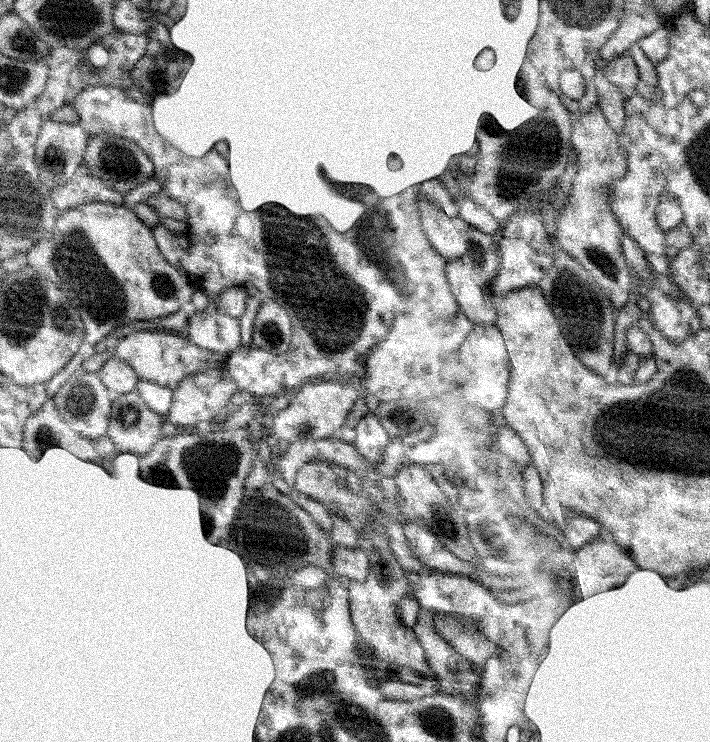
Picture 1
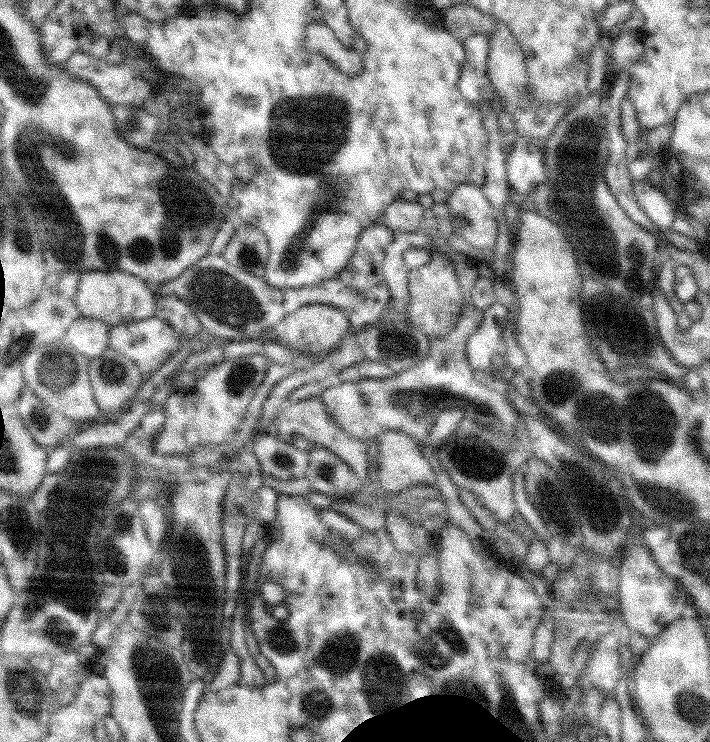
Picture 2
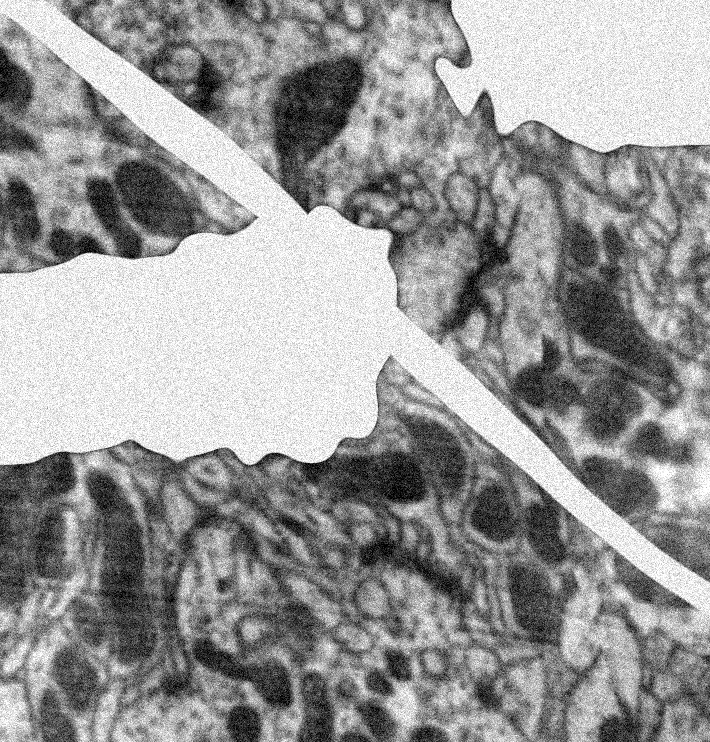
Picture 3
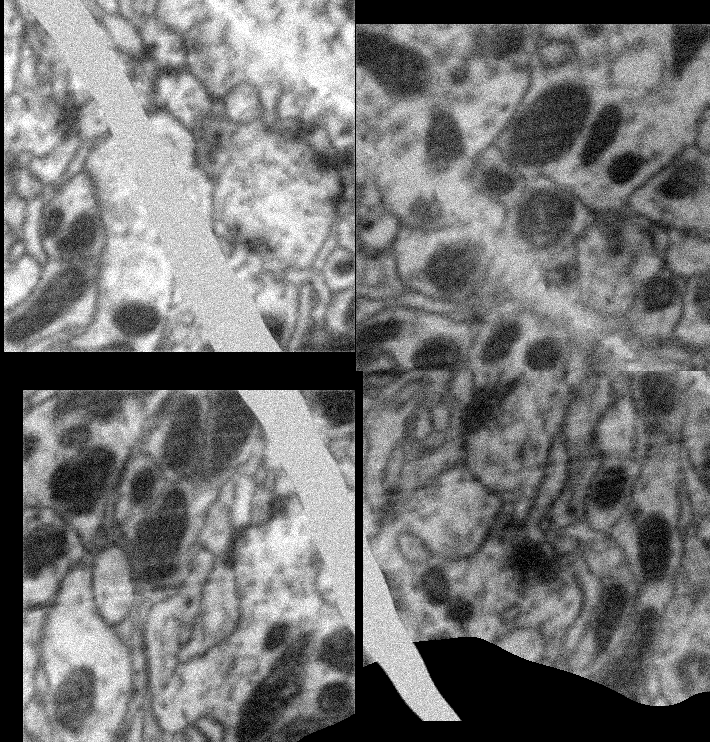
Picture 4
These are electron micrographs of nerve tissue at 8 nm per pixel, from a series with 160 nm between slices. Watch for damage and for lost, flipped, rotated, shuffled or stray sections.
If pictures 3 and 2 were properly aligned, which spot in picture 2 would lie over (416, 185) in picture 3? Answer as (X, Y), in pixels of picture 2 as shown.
(425, 196)

